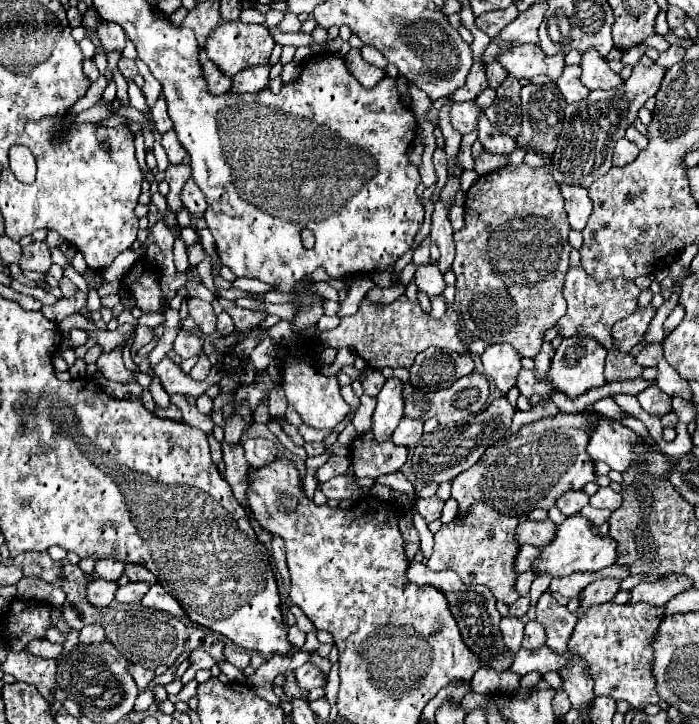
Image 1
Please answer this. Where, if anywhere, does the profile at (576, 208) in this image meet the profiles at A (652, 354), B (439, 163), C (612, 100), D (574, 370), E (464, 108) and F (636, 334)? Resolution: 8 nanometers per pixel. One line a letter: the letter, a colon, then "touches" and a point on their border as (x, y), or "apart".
A: apart
B: apart
C: touches (574, 185)
D: apart
E: apart
F: apart

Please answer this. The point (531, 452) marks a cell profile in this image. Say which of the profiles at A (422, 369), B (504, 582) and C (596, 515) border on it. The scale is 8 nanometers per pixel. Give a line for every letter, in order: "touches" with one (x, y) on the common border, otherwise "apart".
A: apart
B: touches (492, 507)
C: apart

